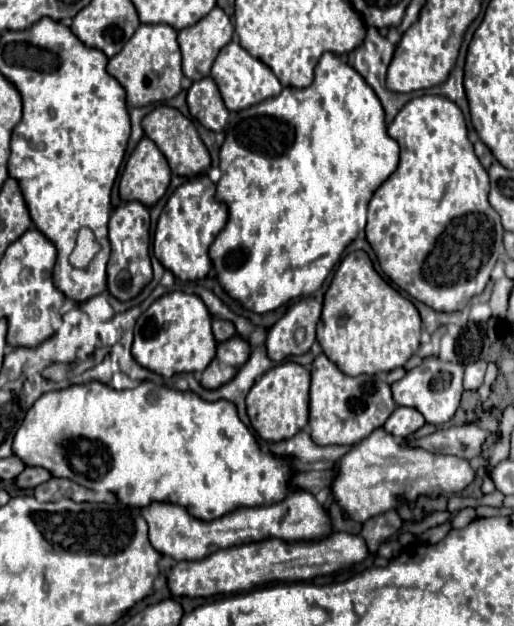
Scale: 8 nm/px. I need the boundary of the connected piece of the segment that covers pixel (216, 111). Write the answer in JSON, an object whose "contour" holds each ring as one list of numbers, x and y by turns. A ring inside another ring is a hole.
{"contour":[[211,78,193,82,193,86,187,92,187,104,189,104,191,116,199,120,207,130,213,130,213,132,223,130,229,118,229,110,223,104,219,88]]}

